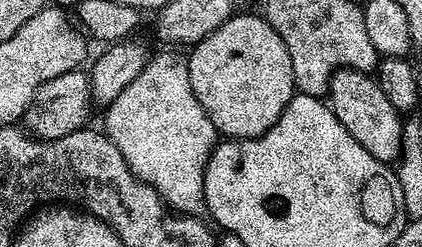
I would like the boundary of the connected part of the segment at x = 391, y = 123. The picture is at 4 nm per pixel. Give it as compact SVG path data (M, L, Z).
M342 68L334 73L330 80L330 90L328 93L328 103L330 108L336 114L340 126L372 154L380 162L393 165L402 154L402 138L404 129L402 129L403 117L388 102L388 94L380 90L377 79L371 73L361 72L355 68Z

